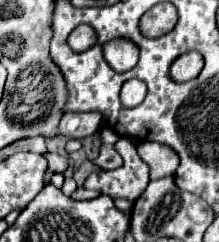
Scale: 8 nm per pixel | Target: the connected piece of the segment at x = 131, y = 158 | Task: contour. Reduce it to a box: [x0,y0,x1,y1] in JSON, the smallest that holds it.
[85,139,149,201]

